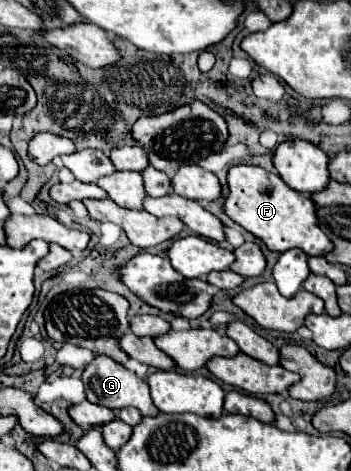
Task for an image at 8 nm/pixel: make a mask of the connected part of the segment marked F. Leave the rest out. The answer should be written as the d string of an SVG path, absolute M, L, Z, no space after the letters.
M236 164L228 170L228 196L224 200L224 212L244 230L260 238L272 252L300 248L308 256L322 256L334 248L328 236L316 226L316 204L306 194L290 190L278 174L266 172L260 166Z

